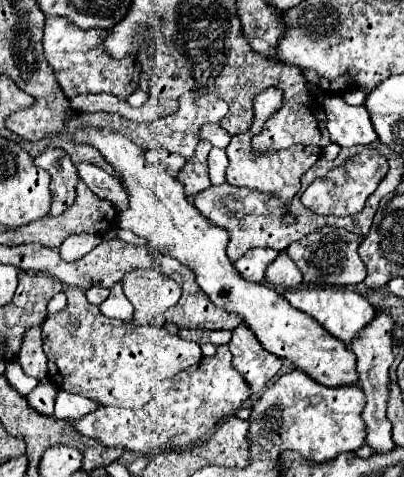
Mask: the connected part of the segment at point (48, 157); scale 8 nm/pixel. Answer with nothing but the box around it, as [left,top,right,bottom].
[35,148,79,216]

